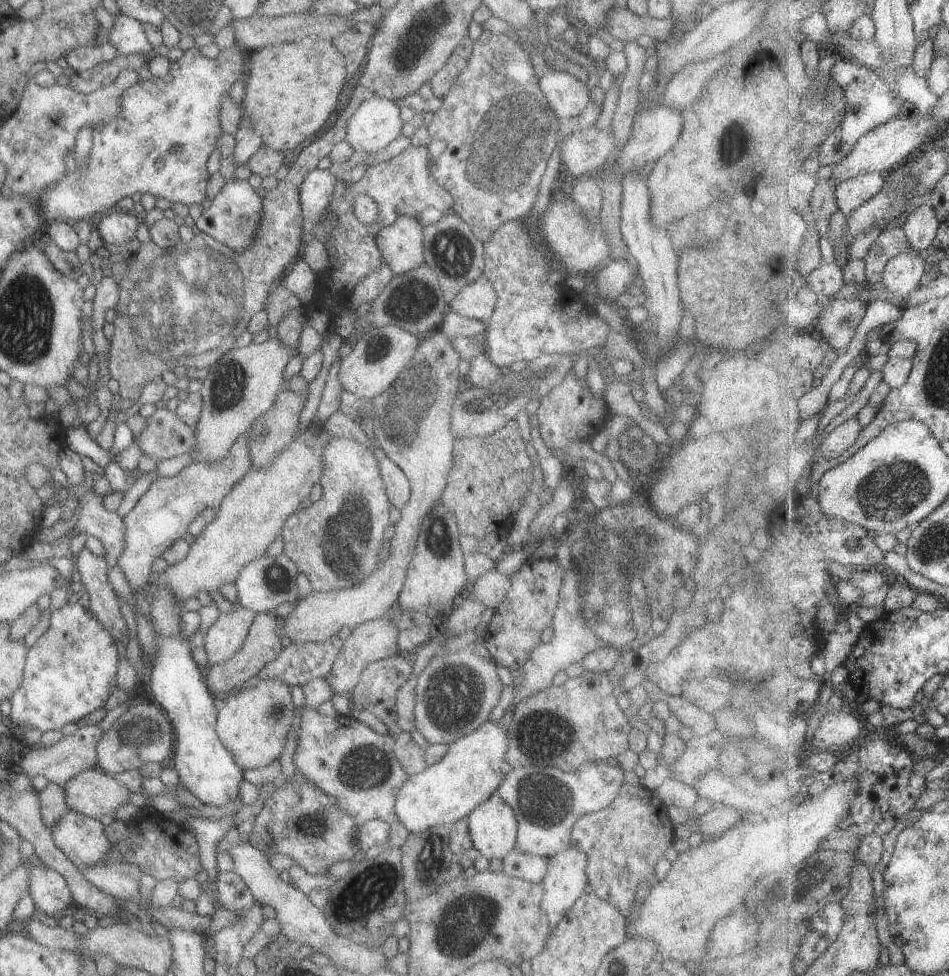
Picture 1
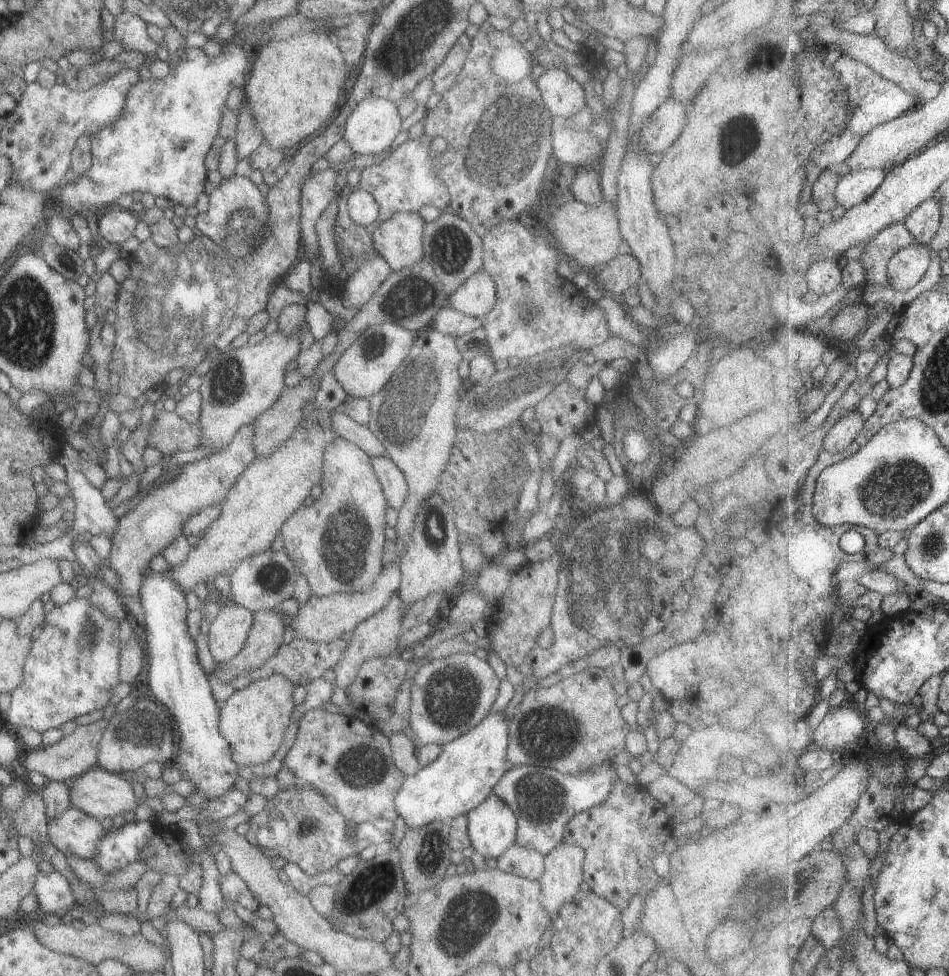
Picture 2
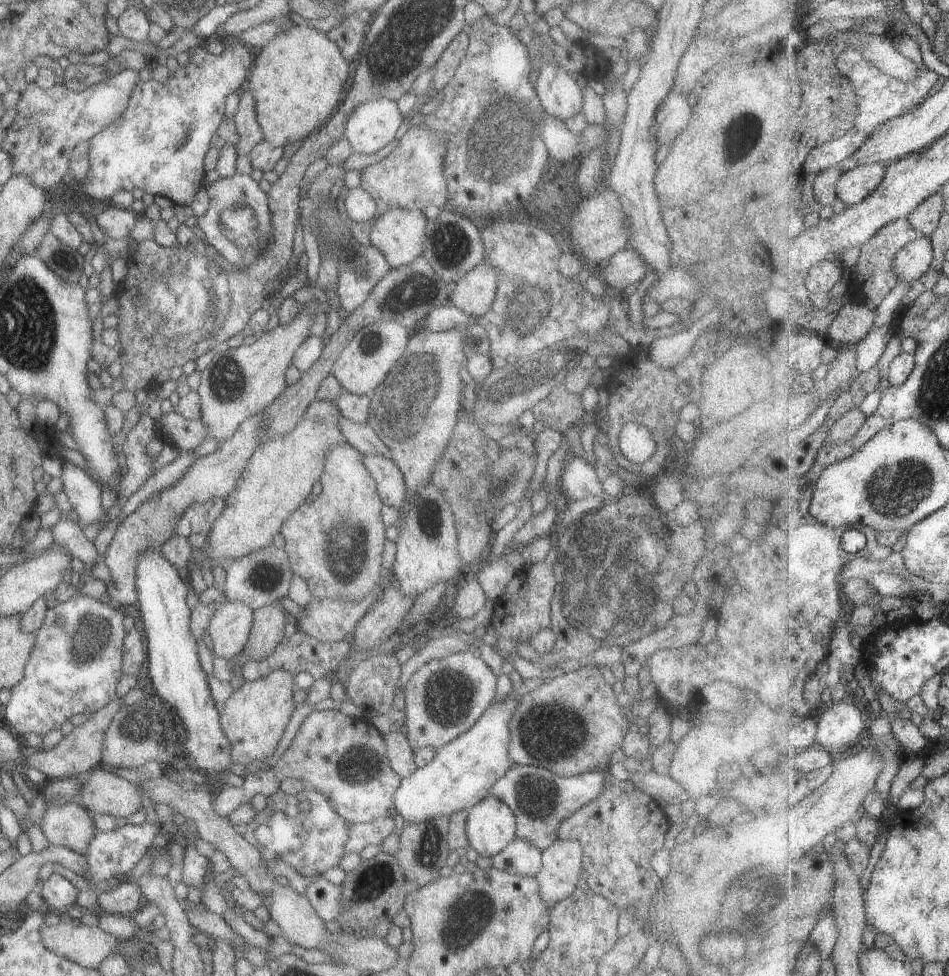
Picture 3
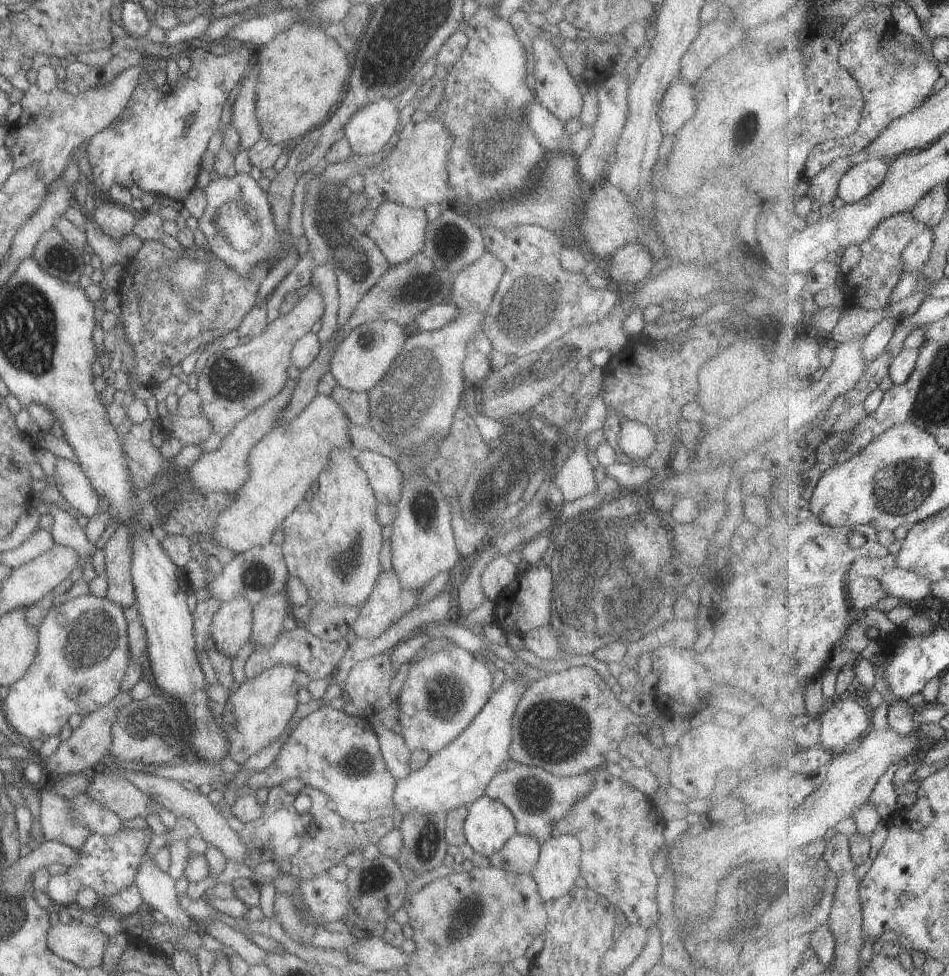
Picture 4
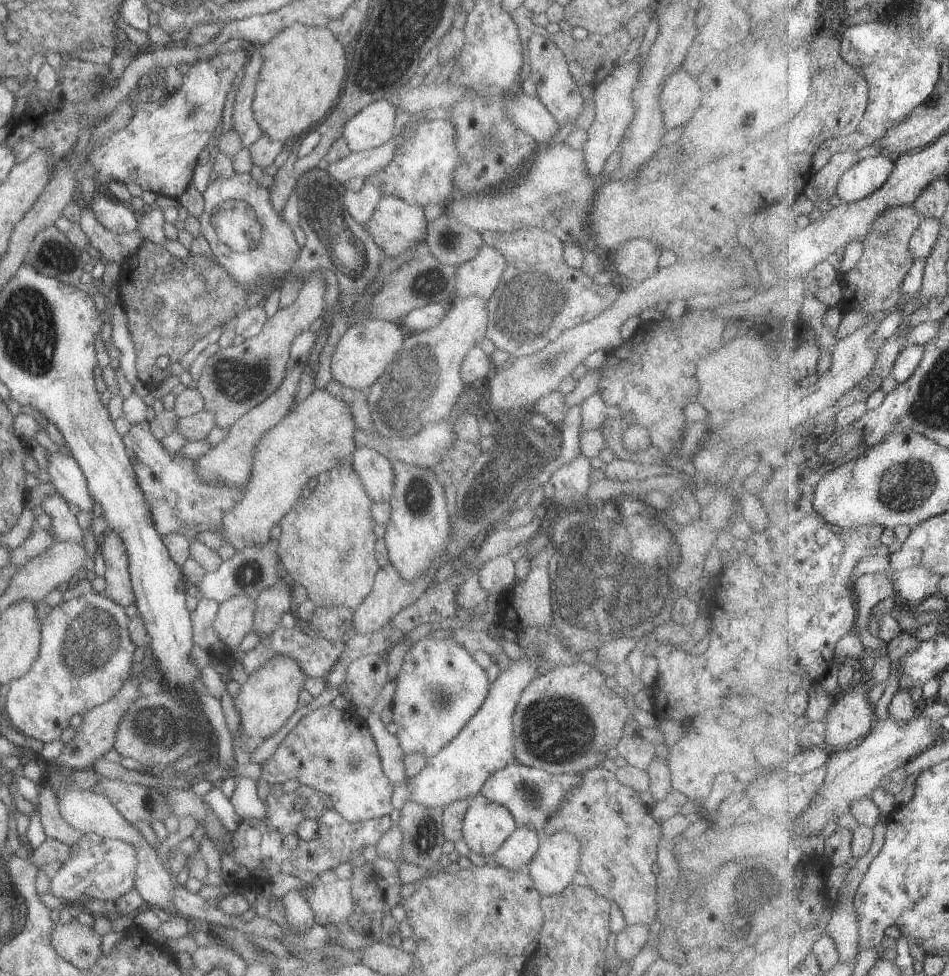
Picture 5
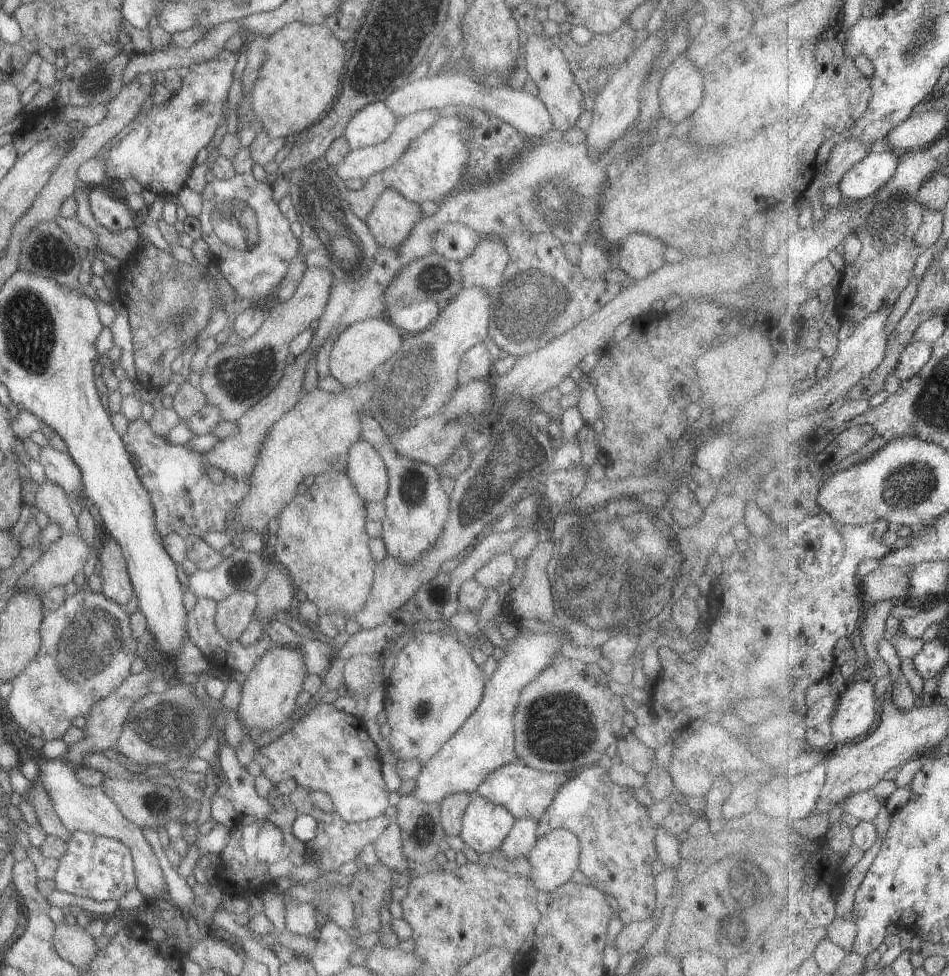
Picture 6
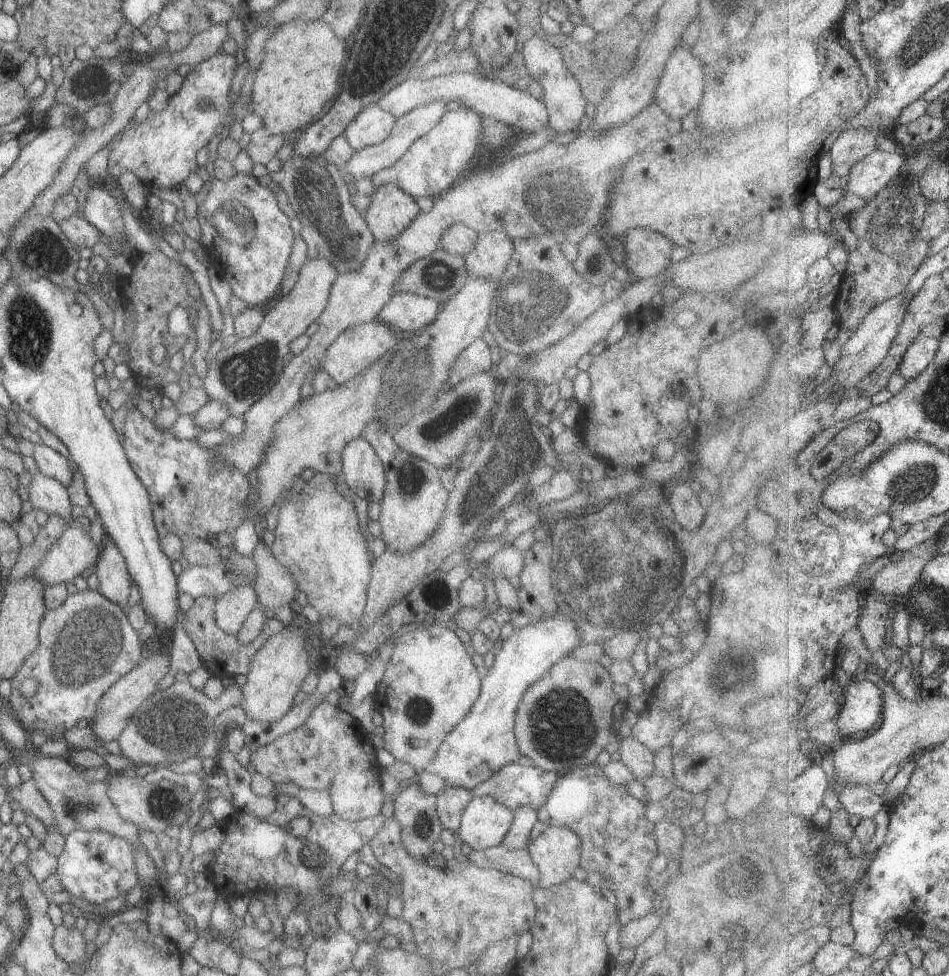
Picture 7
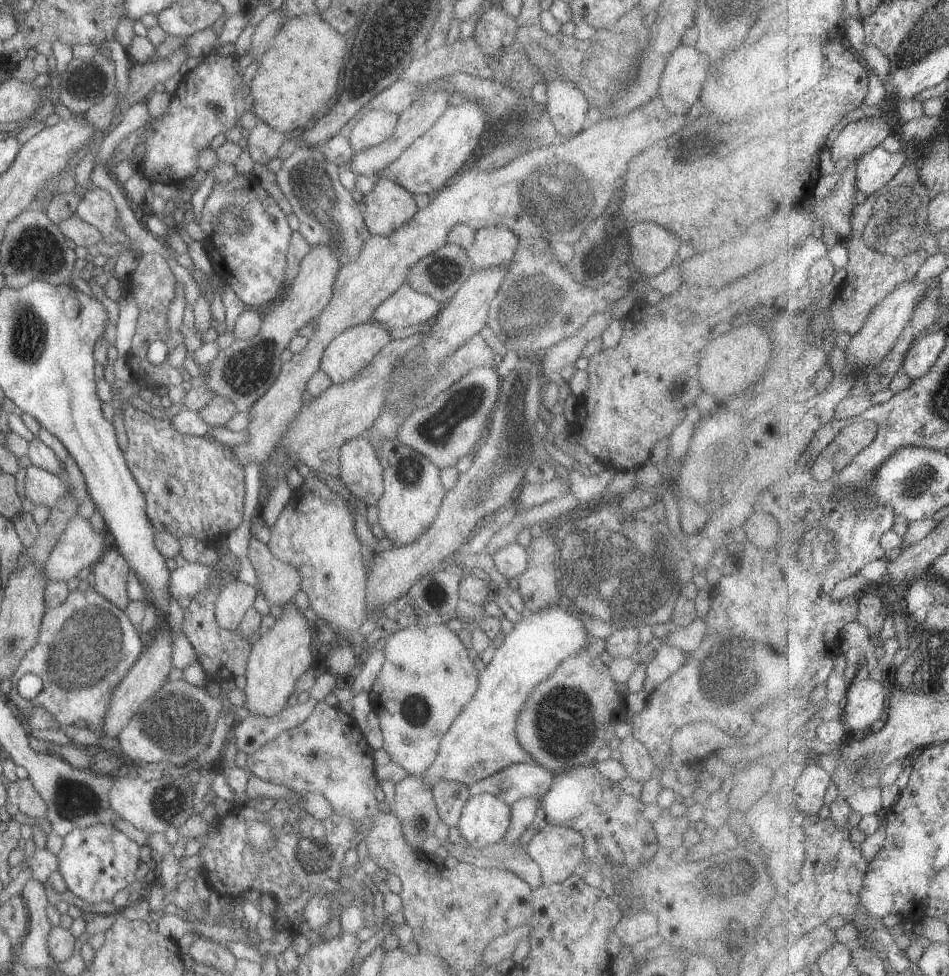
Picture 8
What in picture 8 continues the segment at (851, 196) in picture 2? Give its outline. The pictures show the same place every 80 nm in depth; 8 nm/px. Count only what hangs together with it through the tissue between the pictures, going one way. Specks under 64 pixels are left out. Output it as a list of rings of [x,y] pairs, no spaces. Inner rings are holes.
[[[881,147],[862,156],[856,163],[856,185],[865,196],[870,197],[887,186],[908,163],[907,156],[891,153]]]

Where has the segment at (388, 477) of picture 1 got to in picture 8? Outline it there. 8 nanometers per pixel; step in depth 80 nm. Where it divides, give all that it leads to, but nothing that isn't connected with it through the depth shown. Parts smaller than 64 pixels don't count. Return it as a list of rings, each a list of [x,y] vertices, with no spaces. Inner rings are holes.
[[[362,435],[347,440],[338,450],[339,480],[348,489],[348,492],[357,500],[363,501],[367,507],[375,505],[382,495],[382,466],[378,463],[375,448]]]

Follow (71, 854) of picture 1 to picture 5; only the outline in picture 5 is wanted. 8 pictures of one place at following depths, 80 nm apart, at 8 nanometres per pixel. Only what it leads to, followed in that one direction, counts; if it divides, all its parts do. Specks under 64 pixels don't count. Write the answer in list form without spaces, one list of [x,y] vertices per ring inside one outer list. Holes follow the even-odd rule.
[[[50,786],[38,788],[38,801],[35,805],[35,812],[39,815],[46,838],[58,840],[70,847],[83,834],[80,830],[71,828],[59,814],[58,800]]]

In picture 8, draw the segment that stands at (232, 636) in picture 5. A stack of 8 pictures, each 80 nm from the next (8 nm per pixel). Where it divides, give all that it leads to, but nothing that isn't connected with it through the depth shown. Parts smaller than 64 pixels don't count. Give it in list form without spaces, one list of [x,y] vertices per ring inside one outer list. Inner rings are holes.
[[[233,580],[218,590],[214,602],[214,621],[220,629],[235,631],[243,614],[251,608],[257,596],[254,585]]]

